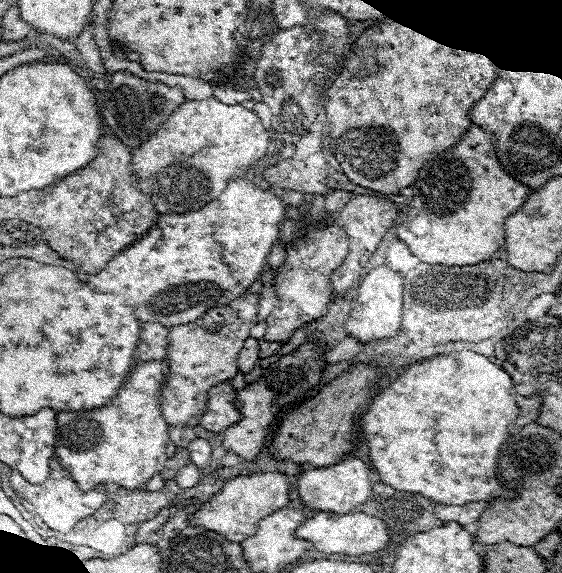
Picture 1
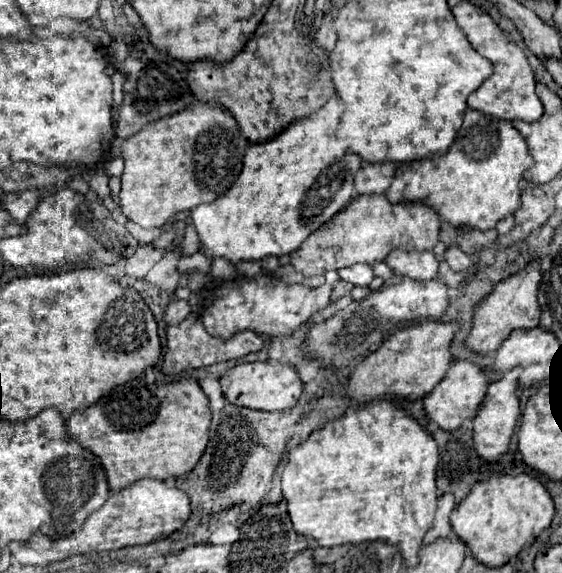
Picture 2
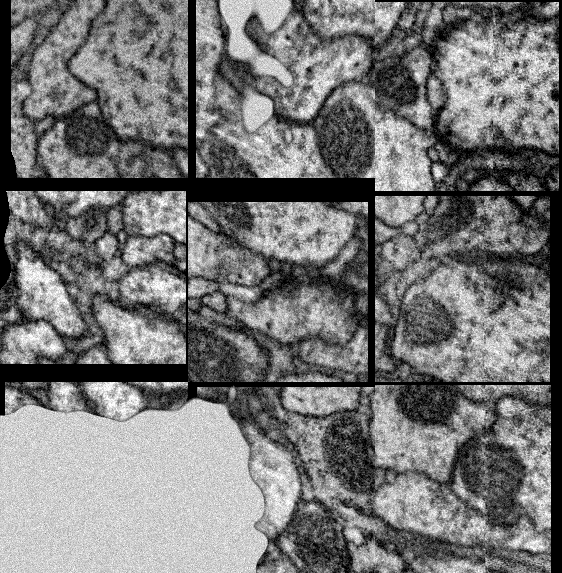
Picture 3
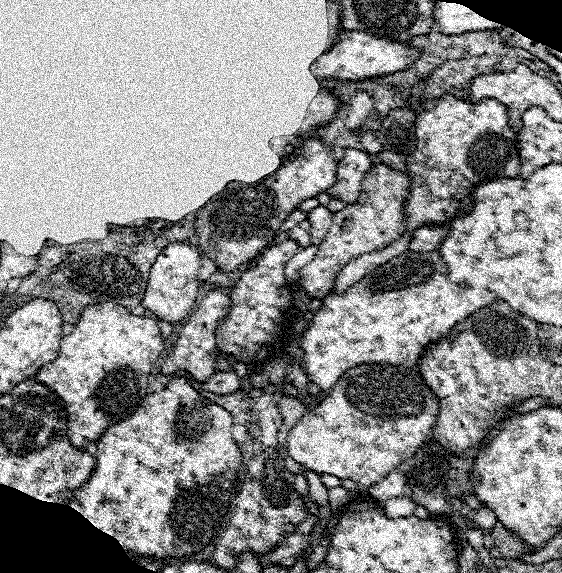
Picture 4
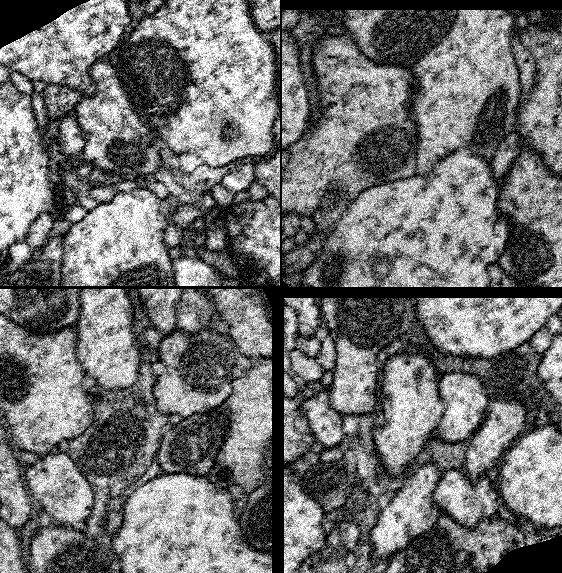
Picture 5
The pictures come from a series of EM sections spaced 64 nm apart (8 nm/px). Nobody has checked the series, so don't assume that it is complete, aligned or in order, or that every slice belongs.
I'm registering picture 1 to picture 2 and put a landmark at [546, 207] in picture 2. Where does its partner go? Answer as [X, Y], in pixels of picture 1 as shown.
[123, 515]

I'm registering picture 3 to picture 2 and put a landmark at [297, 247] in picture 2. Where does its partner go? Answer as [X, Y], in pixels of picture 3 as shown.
[255, 259]

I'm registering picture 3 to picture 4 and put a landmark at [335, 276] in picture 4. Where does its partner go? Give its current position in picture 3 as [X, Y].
[243, 252]

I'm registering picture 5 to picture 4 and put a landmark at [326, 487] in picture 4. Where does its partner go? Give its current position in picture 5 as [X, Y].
[96, 193]

